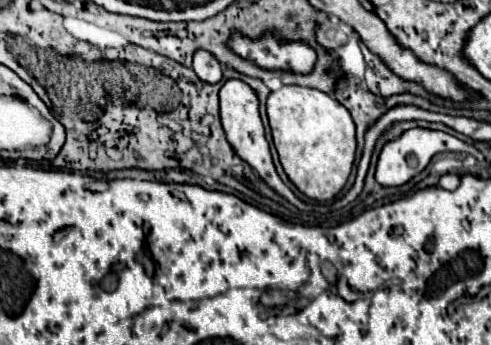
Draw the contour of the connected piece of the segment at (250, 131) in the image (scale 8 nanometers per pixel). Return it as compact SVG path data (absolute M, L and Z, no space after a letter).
M228 80L222 84L220 90L220 116L222 116L222 126L226 132L226 140L230 142L230 146L234 148L234 152L274 190L278 192L282 198L286 198L290 204L294 204L298 210L302 212L315 210L315 205L304 204L300 198L294 196L294 192L290 188L286 188L286 184L280 180L280 176L276 174L276 168L272 164L272 156L270 156L270 146L268 140L264 136L264 126L260 120L260 112L258 112L258 98L256 92L240 82L240 80Z

